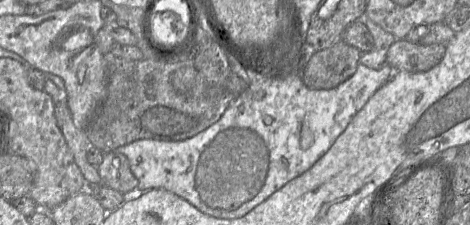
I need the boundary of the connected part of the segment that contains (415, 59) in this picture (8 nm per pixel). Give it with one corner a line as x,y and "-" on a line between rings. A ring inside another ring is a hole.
397,39
388,49
386,63
394,71
426,72
442,60
445,51
446,45
420,45

